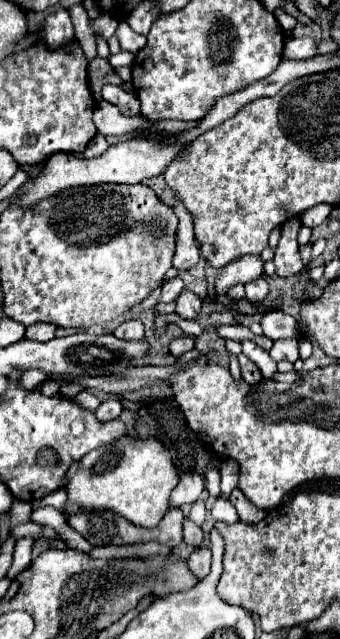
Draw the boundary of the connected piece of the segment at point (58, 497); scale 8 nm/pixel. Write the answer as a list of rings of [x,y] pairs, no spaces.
[[[56,490],[56,492],[44,496],[42,500],[32,502],[32,506],[34,506],[34,508],[40,508],[40,506],[48,506],[48,504],[52,506],[52,504],[54,504],[54,508],[62,510],[62,508],[64,508],[64,500],[66,500],[66,492],[64,492],[64,490]]]

